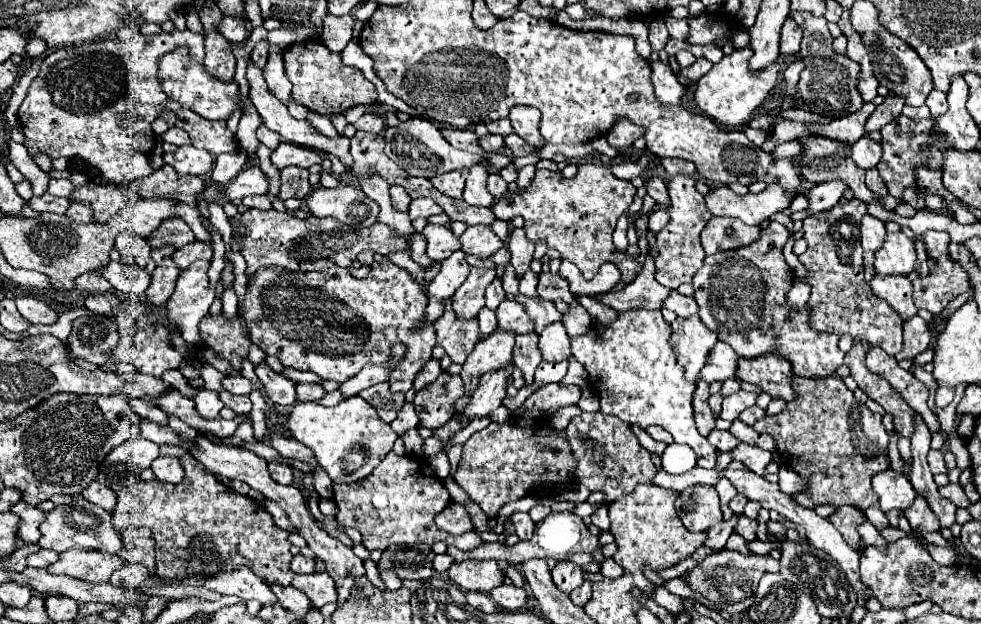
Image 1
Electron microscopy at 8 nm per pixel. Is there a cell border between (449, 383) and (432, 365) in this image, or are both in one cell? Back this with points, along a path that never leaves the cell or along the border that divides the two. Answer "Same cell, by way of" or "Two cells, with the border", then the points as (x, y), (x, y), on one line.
Two cells, with the border (416, 392), (433, 384), (442, 371)

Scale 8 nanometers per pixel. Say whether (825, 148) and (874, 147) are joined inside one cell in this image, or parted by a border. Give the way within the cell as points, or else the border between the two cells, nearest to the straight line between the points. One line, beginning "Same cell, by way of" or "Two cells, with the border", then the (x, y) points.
Two cells, with the border (851, 145), (852, 161), (855, 162), (855, 164), (860, 169), (866, 171)

